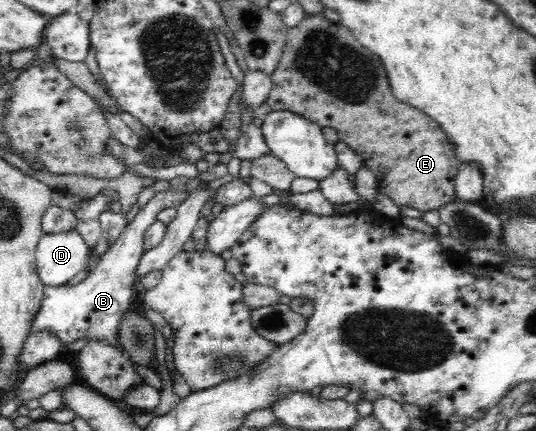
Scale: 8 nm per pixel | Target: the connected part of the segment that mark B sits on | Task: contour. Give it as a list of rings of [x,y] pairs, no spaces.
[[[176,177],[170,183],[173,189],[168,192],[155,192],[154,197],[150,200],[145,207],[140,210],[134,220],[125,227],[124,231],[114,244],[101,255],[100,261],[94,270],[76,285],[66,284],[60,287],[43,288],[44,293],[38,311],[34,313],[34,319],[28,323],[28,335],[35,334],[36,332],[48,331],[52,332],[54,336],[58,337],[60,343],[69,344],[77,339],[98,340],[106,342],[118,348],[132,364],[136,374],[140,375],[144,384],[151,385],[158,390],[163,389],[160,375],[156,369],[138,365],[129,353],[125,353],[125,347],[122,347],[119,342],[118,326],[121,317],[129,310],[130,306],[135,303],[133,297],[134,288],[134,271],[136,265],[144,253],[143,249],[143,236],[146,229],[152,222],[156,221],[156,213],[160,209],[166,209],[180,203],[186,197],[186,190],[184,190],[184,183],[188,179],[186,177]]]

